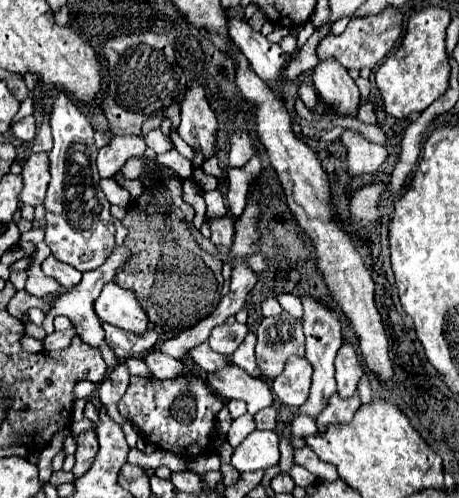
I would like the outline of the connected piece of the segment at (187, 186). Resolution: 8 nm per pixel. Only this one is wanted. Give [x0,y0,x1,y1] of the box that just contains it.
[182,179,206,231]

